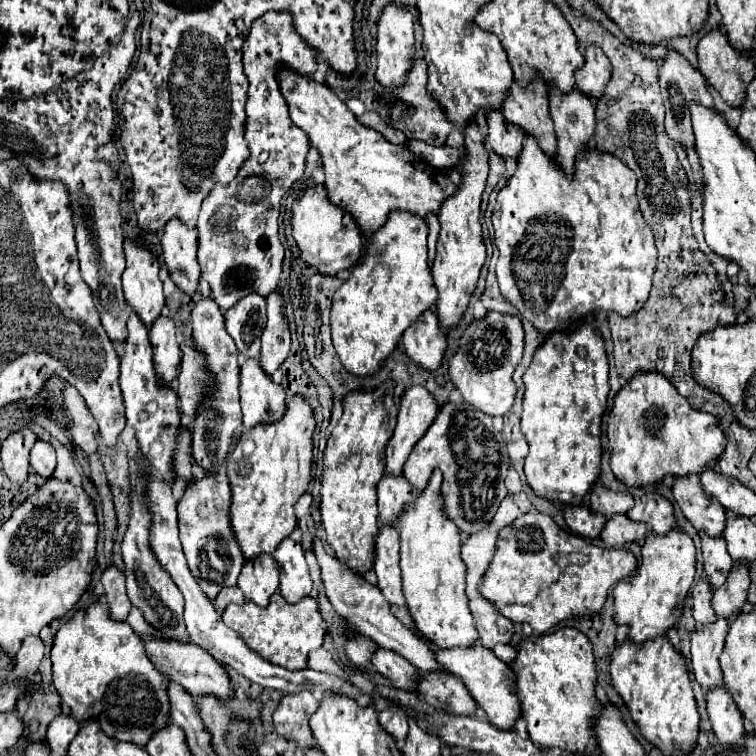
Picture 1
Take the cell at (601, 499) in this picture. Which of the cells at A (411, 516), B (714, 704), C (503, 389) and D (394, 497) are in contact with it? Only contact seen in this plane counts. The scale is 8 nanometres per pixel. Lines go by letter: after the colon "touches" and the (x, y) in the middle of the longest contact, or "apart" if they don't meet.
A: apart
B: apart
C: apart
D: apart

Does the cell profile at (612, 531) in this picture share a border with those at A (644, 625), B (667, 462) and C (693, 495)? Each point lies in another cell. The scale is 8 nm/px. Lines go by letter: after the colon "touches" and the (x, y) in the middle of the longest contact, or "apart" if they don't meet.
A: touches (644, 537)
B: apart
C: apart

